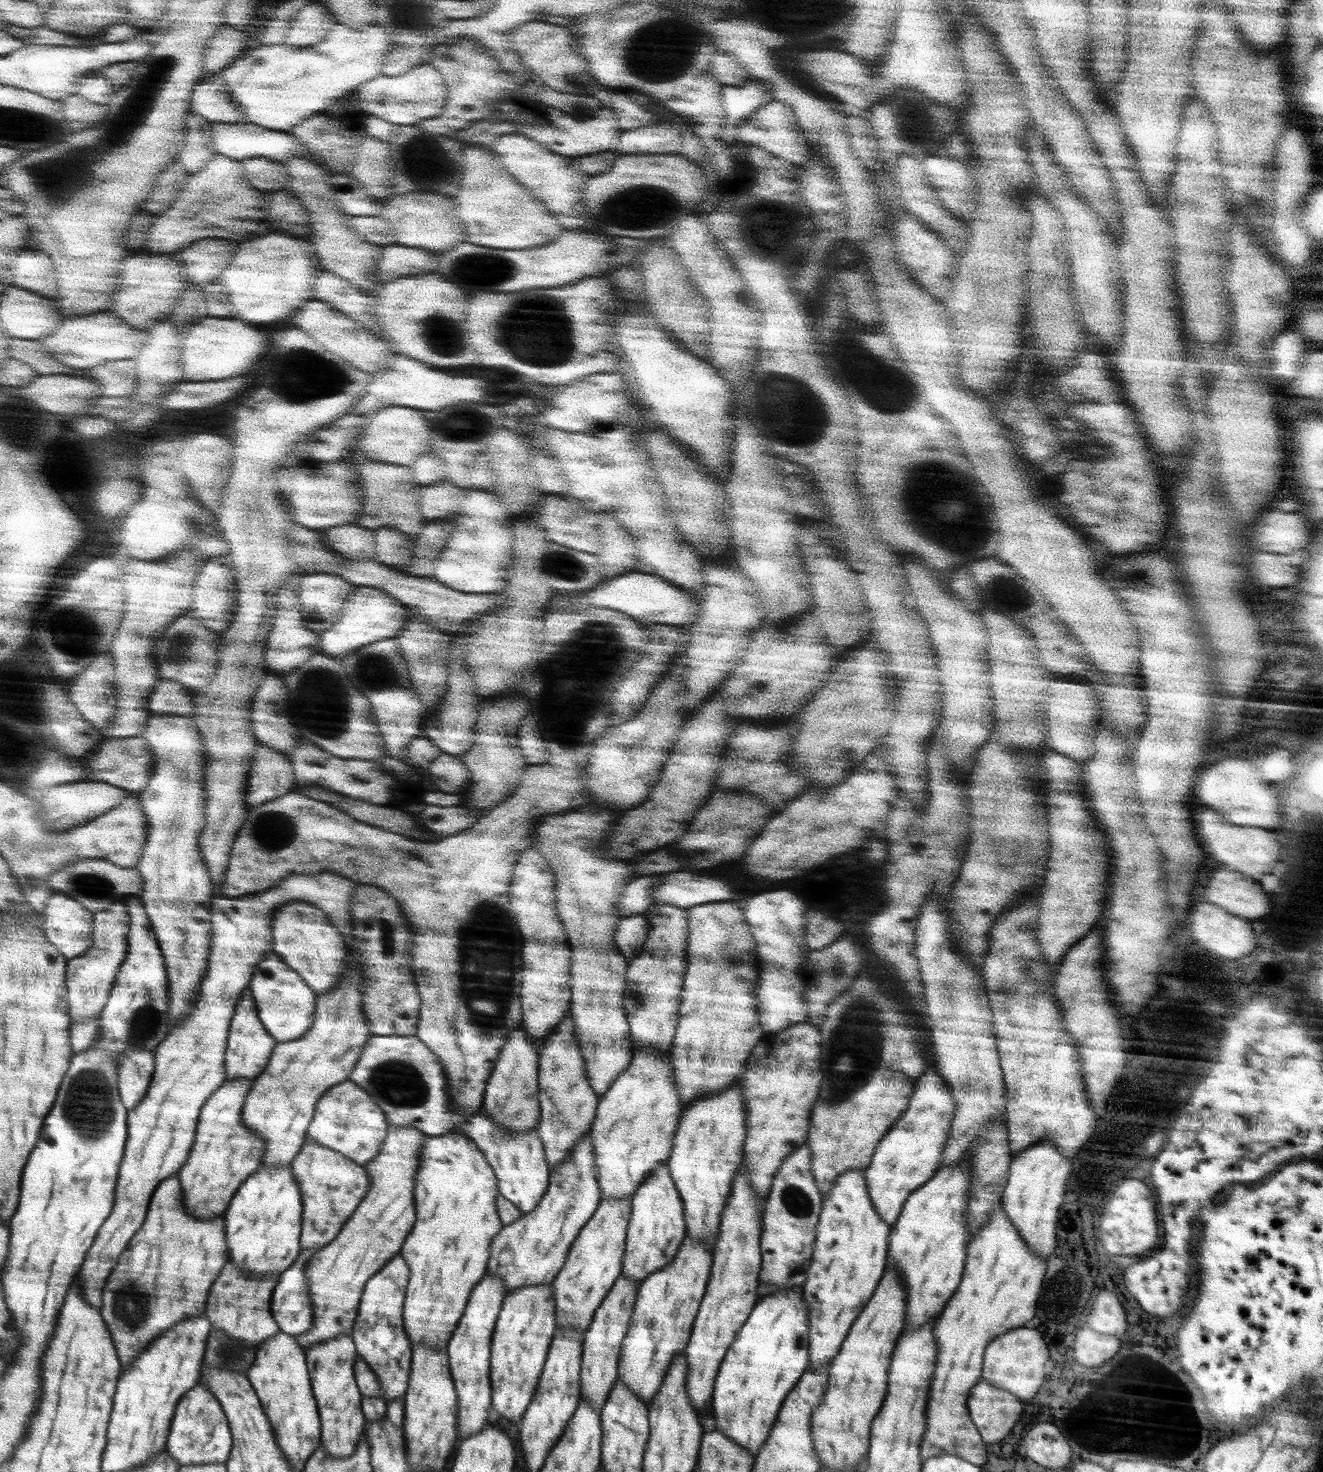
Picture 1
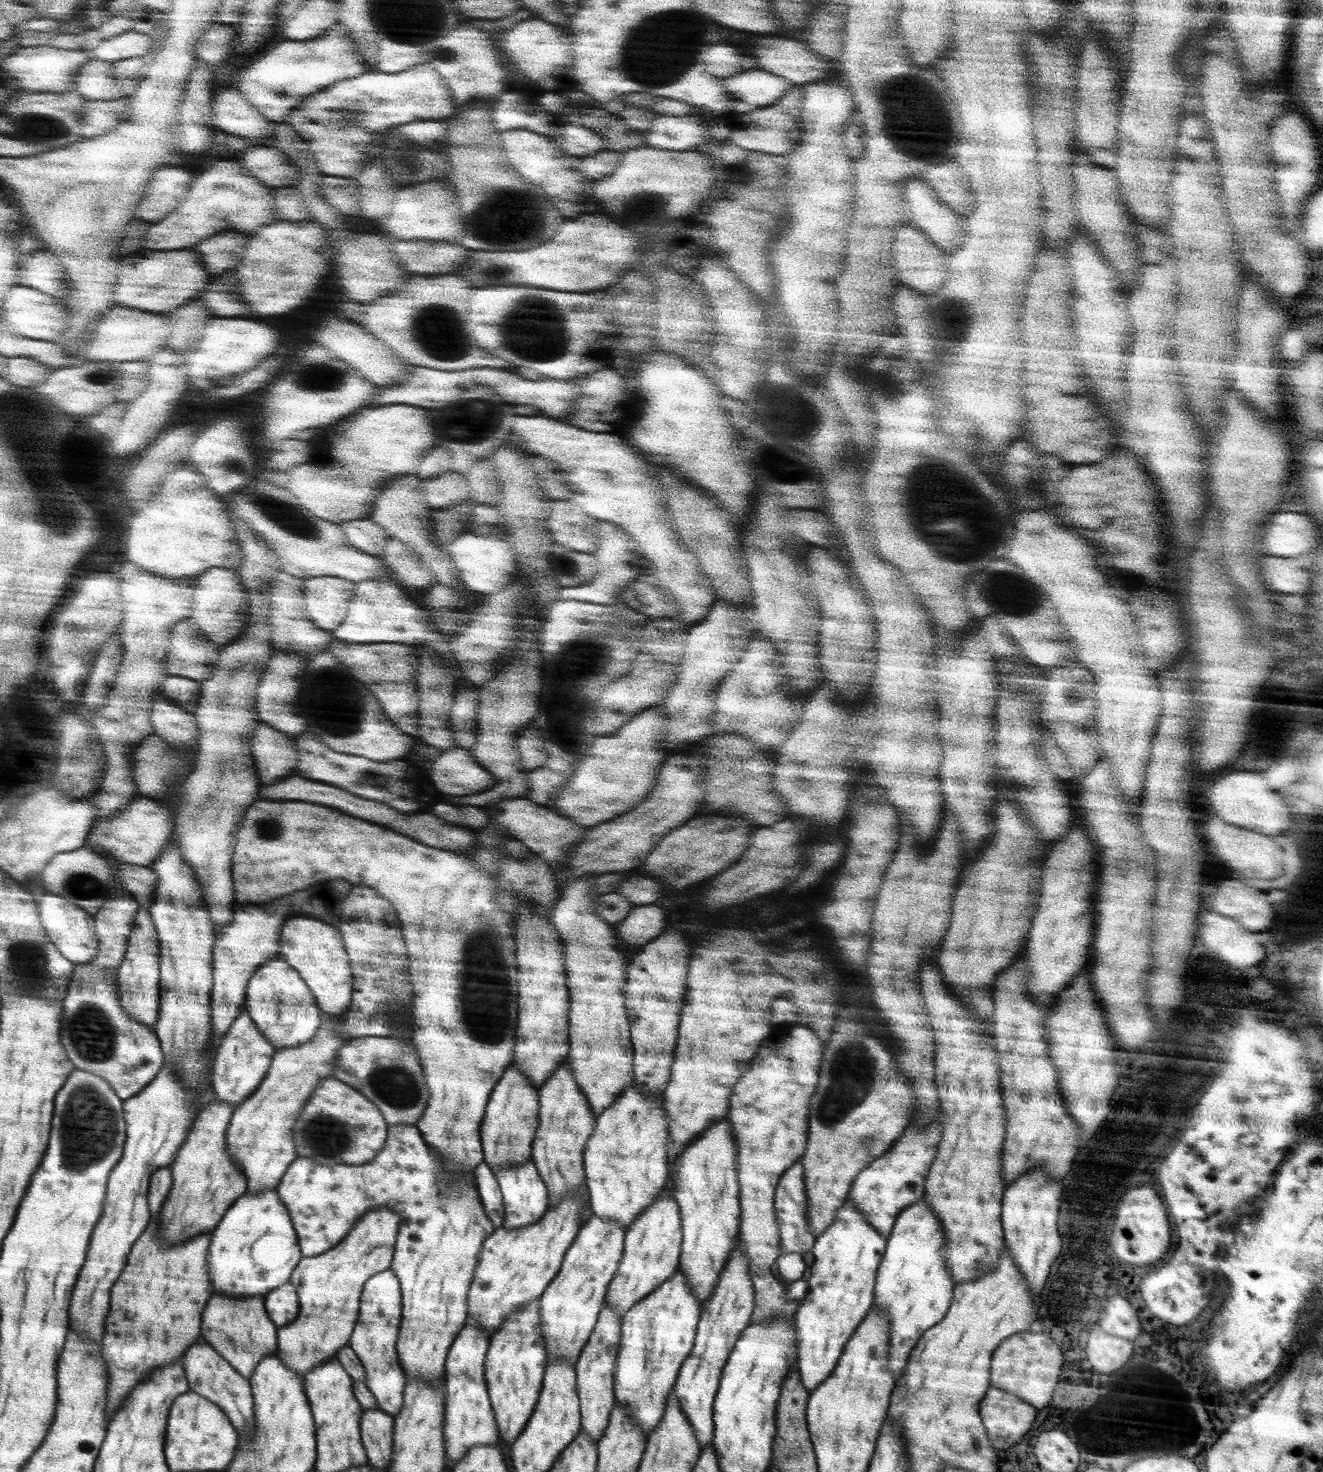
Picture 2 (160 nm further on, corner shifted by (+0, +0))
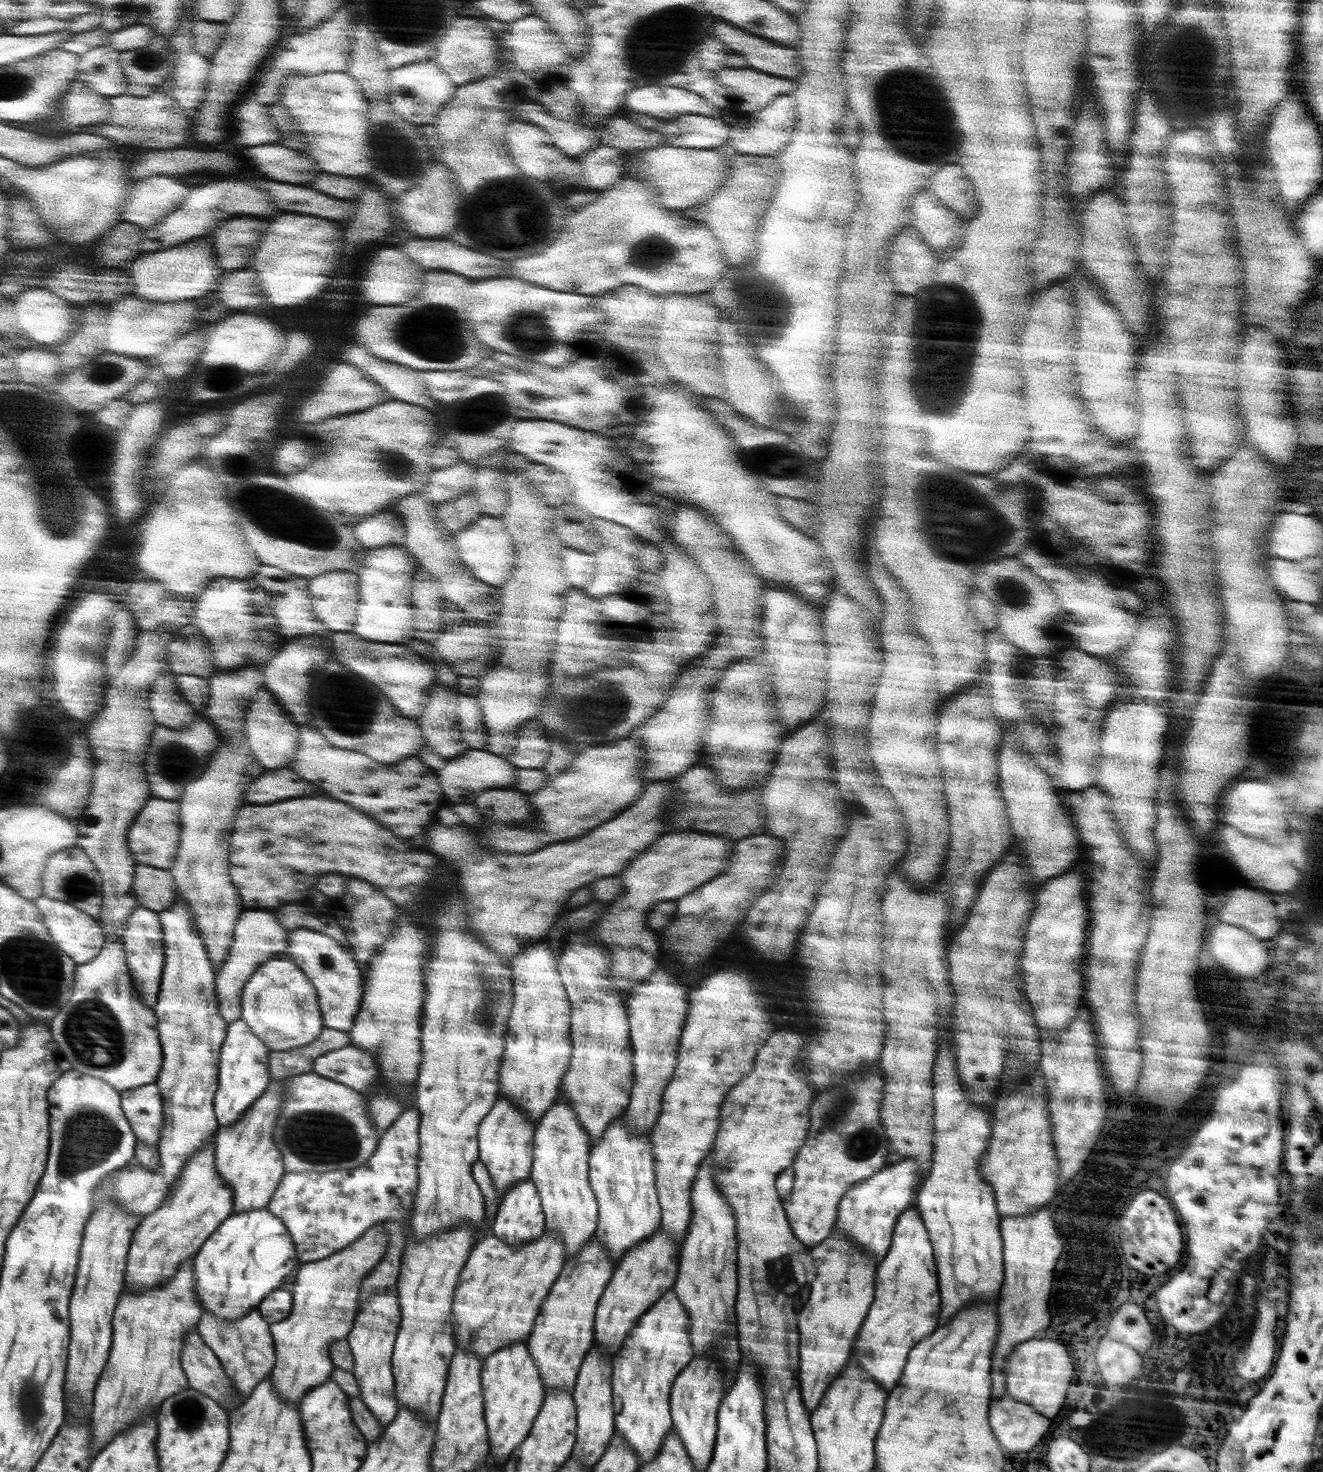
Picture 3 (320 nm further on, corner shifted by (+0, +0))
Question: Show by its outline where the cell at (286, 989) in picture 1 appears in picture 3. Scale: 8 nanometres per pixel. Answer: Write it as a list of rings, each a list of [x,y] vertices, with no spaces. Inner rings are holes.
[[[288,956],[278,958],[278,960],[269,960],[266,964],[262,964],[262,967],[258,968],[258,971],[254,972],[252,978],[245,984],[241,996],[243,998],[241,999],[240,1019],[245,1020],[245,1023],[258,1037],[261,1037],[261,1040],[272,1051],[287,1051],[304,1047],[320,1038],[322,1031],[327,1027],[324,1026],[324,1016],[319,1007],[317,989],[313,981]]]

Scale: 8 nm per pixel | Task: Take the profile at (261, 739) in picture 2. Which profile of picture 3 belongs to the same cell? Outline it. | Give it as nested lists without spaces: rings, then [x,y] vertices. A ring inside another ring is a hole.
[[[268,690],[256,692],[253,696],[254,704],[250,704],[250,712],[246,718],[245,735],[253,756],[264,768],[282,768],[294,761],[294,752],[298,744],[298,726],[290,720],[290,716],[276,704],[274,696]]]

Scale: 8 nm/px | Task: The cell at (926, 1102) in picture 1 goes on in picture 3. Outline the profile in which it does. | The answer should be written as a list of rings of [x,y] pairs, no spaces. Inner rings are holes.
[[[902,1159],[894,1165],[888,1165],[873,1174],[862,1183],[854,1185],[850,1192],[840,1202],[840,1214],[833,1230],[841,1230],[847,1238],[851,1238],[863,1248],[863,1252],[873,1256],[879,1265],[892,1246],[893,1231],[897,1220],[912,1207],[918,1189],[918,1179],[921,1178],[922,1166],[916,1159]]]

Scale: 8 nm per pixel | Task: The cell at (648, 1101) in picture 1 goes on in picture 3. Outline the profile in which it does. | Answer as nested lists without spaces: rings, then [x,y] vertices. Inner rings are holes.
[[[624,1116],[613,1120],[589,1154],[589,1184],[600,1204],[595,1237],[616,1264],[629,1248],[651,1238],[661,1226],[651,1132],[632,1136],[626,1123]]]

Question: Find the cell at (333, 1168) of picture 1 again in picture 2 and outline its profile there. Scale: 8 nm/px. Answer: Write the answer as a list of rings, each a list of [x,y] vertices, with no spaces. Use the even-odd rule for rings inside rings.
[[[397,1124],[388,1126],[385,1147],[368,1164],[326,1166],[298,1157],[275,1190],[281,1203],[294,1216],[294,1229],[298,1228],[297,1236],[302,1236],[301,1255],[306,1258],[336,1247],[362,1220],[362,1216],[374,1208],[388,1208],[402,1216],[404,1222],[397,1236],[396,1254],[389,1268],[398,1277],[402,1288],[397,1355],[407,1382],[417,1378],[426,1384],[443,1384],[449,1351],[469,1317],[469,1290],[480,1262],[481,1248],[496,1231],[481,1203],[475,1172],[464,1175],[446,1167],[442,1156],[429,1148],[420,1129],[414,1125]]]

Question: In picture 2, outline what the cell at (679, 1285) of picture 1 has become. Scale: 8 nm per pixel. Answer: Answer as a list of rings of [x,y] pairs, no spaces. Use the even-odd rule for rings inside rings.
[[[680,1267],[654,1293],[623,1316],[613,1388],[616,1390],[616,1403],[637,1420],[646,1436],[659,1426],[665,1414],[666,1396],[670,1396],[678,1370],[692,1354],[700,1318],[700,1301],[694,1297],[694,1291],[689,1288]]]

